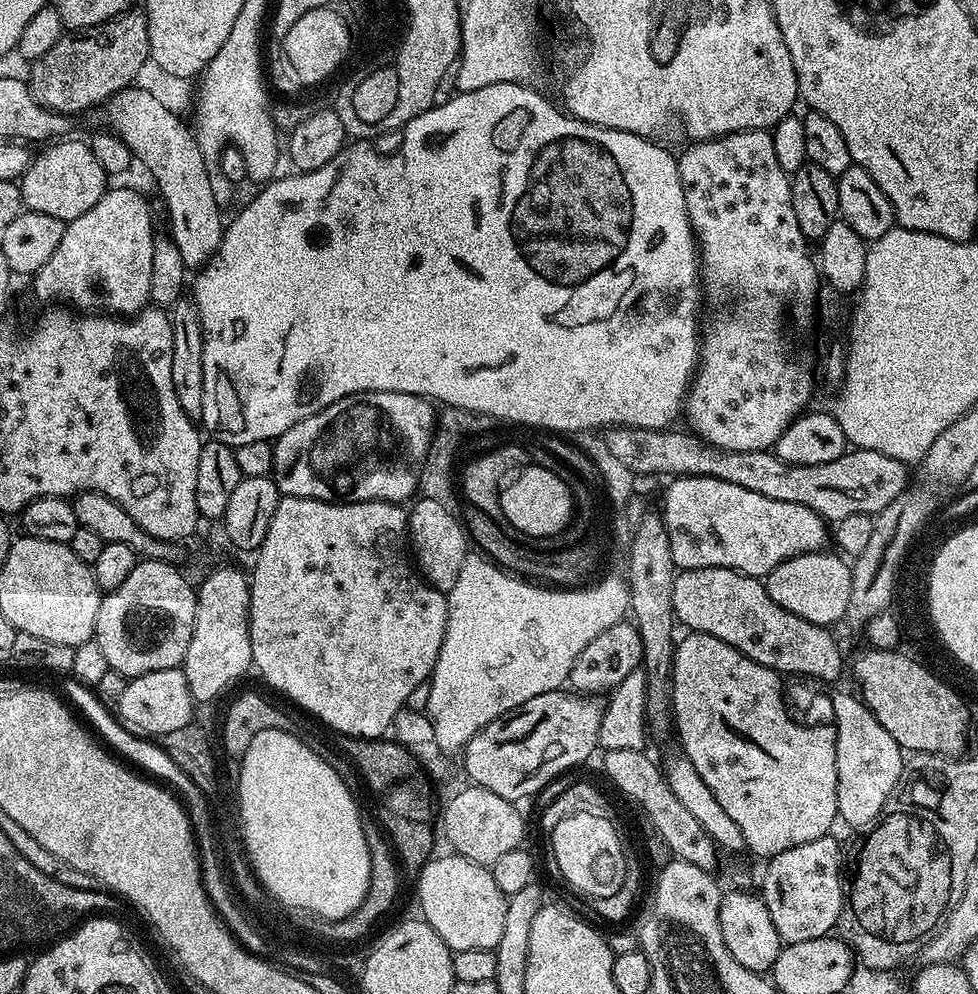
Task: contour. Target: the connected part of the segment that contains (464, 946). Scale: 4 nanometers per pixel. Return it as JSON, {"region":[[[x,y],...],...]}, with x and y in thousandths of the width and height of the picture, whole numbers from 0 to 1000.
{"region":[[[447,860],[428,874],[429,886],[425,889],[425,897],[429,900],[428,921],[463,958],[493,956],[494,954],[506,955],[516,931],[518,904],[513,899],[513,895],[509,895],[509,890],[505,888],[502,876],[496,870],[481,867],[475,861],[457,860]]]}

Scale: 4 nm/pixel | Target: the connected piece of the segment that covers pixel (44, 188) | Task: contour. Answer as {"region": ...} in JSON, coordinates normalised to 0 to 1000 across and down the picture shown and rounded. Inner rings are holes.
{"region":[[[65,139],[60,143],[53,143],[41,158],[34,160],[20,178],[20,194],[25,200],[26,210],[30,213],[51,215],[51,219],[72,222],[80,219],[80,215],[88,215],[100,199],[110,192],[112,178],[107,173],[104,163],[96,159],[93,148],[82,141]]]}

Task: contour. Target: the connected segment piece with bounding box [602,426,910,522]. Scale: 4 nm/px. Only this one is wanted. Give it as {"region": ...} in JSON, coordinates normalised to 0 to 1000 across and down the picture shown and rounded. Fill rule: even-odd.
{"region":[[[627,429],[616,440],[629,461],[654,479],[667,479],[670,475],[676,475],[682,481],[734,481],[738,485],[751,485],[751,489],[759,489],[759,493],[771,493],[771,497],[779,497],[796,505],[816,505],[816,509],[832,513],[832,517],[836,517],[845,525],[866,521],[874,515],[892,519],[906,513],[906,509],[910,509],[910,505],[914,505],[914,501],[918,501],[918,497],[922,497],[930,486],[929,468],[906,457],[898,457],[898,453],[871,451],[853,461],[853,465],[820,469],[797,463],[789,453],[742,453],[716,442],[707,433],[691,434],[666,435],[660,431]]]}

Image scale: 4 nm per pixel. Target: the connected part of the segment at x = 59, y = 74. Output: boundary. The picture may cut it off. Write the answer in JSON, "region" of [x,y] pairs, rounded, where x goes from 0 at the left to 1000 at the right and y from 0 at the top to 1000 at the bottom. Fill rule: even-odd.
{"region":[[[132,10],[106,24],[66,34],[42,60],[32,65],[31,88],[43,107],[56,113],[86,113],[97,105],[105,106],[135,80],[152,63],[153,34],[151,17],[146,11]]]}

